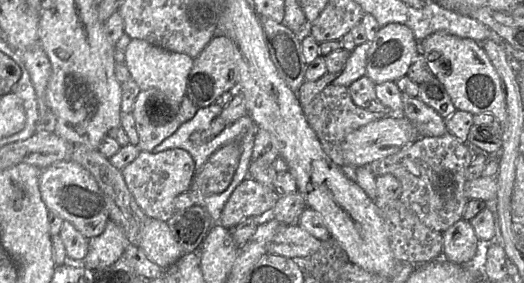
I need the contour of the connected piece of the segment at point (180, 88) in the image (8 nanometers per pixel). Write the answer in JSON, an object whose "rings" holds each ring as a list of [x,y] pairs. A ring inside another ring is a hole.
{"rings":[[[131,39],[125,49],[125,65],[140,90],[159,90],[178,103],[186,94],[187,79],[193,61],[194,58],[186,54],[165,50],[141,39]]]}

